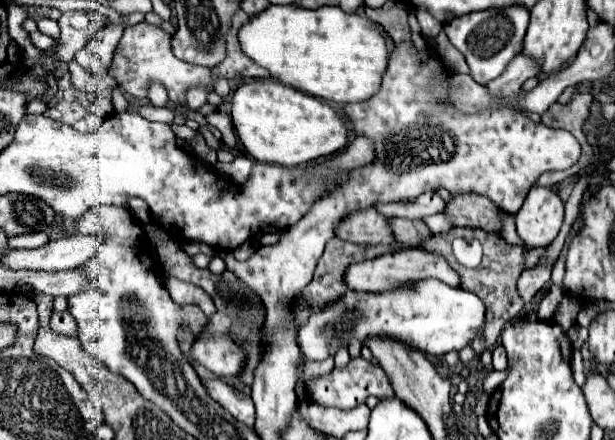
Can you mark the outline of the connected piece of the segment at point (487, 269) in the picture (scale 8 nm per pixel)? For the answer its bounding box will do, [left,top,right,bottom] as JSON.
[423,228,525,354]

